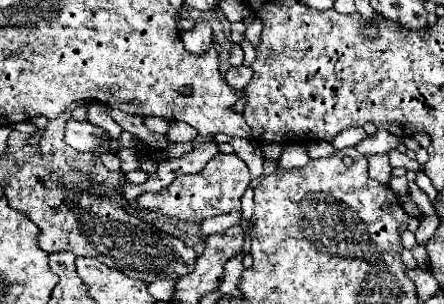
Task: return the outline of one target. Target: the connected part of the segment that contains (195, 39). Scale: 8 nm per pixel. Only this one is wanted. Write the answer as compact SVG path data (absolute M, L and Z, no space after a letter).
M196 22L192 30L182 32L182 42L186 46L188 52L192 54L202 54L208 50L210 42L212 42L212 26L210 22Z

